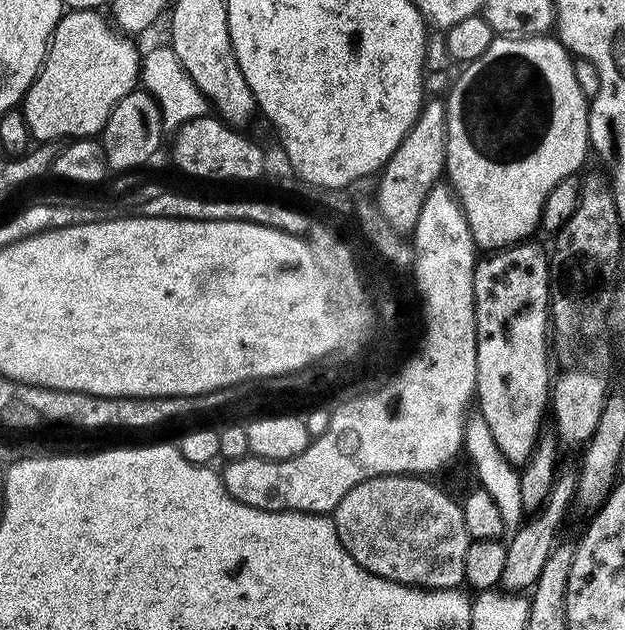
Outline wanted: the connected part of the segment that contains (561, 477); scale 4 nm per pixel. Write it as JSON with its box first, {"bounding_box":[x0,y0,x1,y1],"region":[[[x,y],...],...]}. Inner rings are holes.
{"bounding_box":[502,470,578,593],"region":[[[560,470],[555,476],[549,495],[541,509],[535,515],[530,516],[514,532],[515,535],[507,543],[507,556],[505,557],[505,573],[502,586],[512,592],[521,593],[534,587],[537,577],[541,577],[541,569],[545,569],[545,561],[549,561],[549,553],[555,548],[559,526],[563,523],[563,517],[567,509],[576,502],[575,490],[577,489],[578,474],[574,470]]]}

